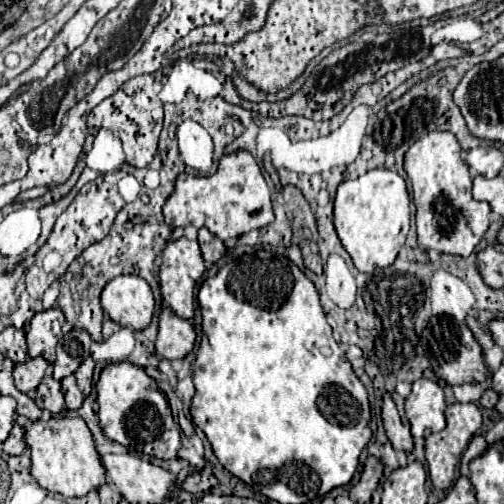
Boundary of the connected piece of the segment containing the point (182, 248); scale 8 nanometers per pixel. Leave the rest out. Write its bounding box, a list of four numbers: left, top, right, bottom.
[159,240,205,320]

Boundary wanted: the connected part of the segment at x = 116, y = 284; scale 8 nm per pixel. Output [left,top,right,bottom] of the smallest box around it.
[101,276,155,330]

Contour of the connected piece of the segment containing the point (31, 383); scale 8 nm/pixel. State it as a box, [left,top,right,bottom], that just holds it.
[13,358,49,394]

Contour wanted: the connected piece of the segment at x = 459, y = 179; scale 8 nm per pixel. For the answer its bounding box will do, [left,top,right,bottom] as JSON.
[405,132,491,256]

